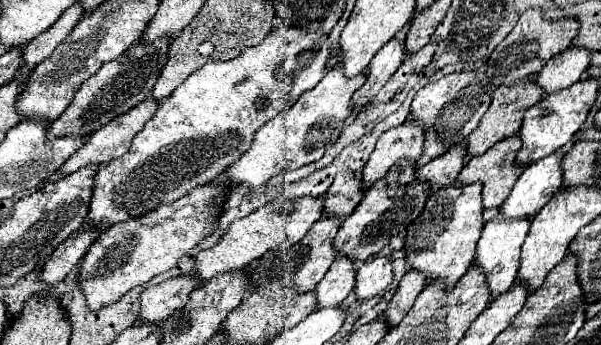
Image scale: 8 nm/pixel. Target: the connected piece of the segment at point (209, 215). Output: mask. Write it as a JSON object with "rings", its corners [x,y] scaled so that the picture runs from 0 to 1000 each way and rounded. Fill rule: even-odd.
{"rings":[[[366,522],[346,528],[283,597],[266,597],[263,609],[253,609],[236,632],[226,632],[220,643],[200,643],[183,667],[163,678],[163,690],[140,736],[126,800],[133,817],[133,841],[143,864],[143,887],[160,904],[200,870],[223,829],[243,823],[260,794],[283,783],[336,690],[353,678],[363,655],[363,609],[369,603],[369,586],[359,597],[353,586],[369,562],[366,545]]]}

